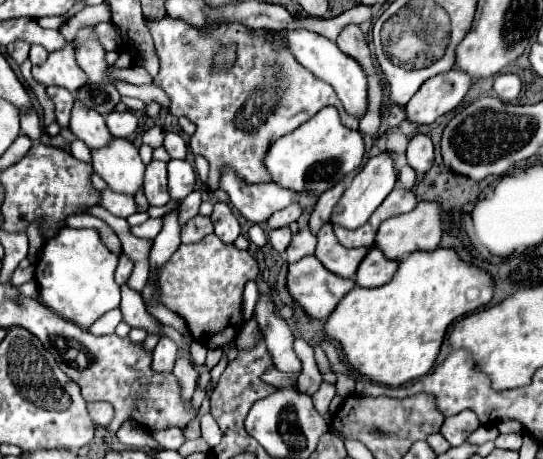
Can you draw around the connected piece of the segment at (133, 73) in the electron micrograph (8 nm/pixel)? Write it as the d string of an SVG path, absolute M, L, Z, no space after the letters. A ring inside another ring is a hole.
M133 65L129 69L111 67L109 75L111 75L111 79L121 79L121 81L127 81L127 83L133 83L133 85L147 85L147 83L151 83L151 75L143 67L137 67L137 65Z

